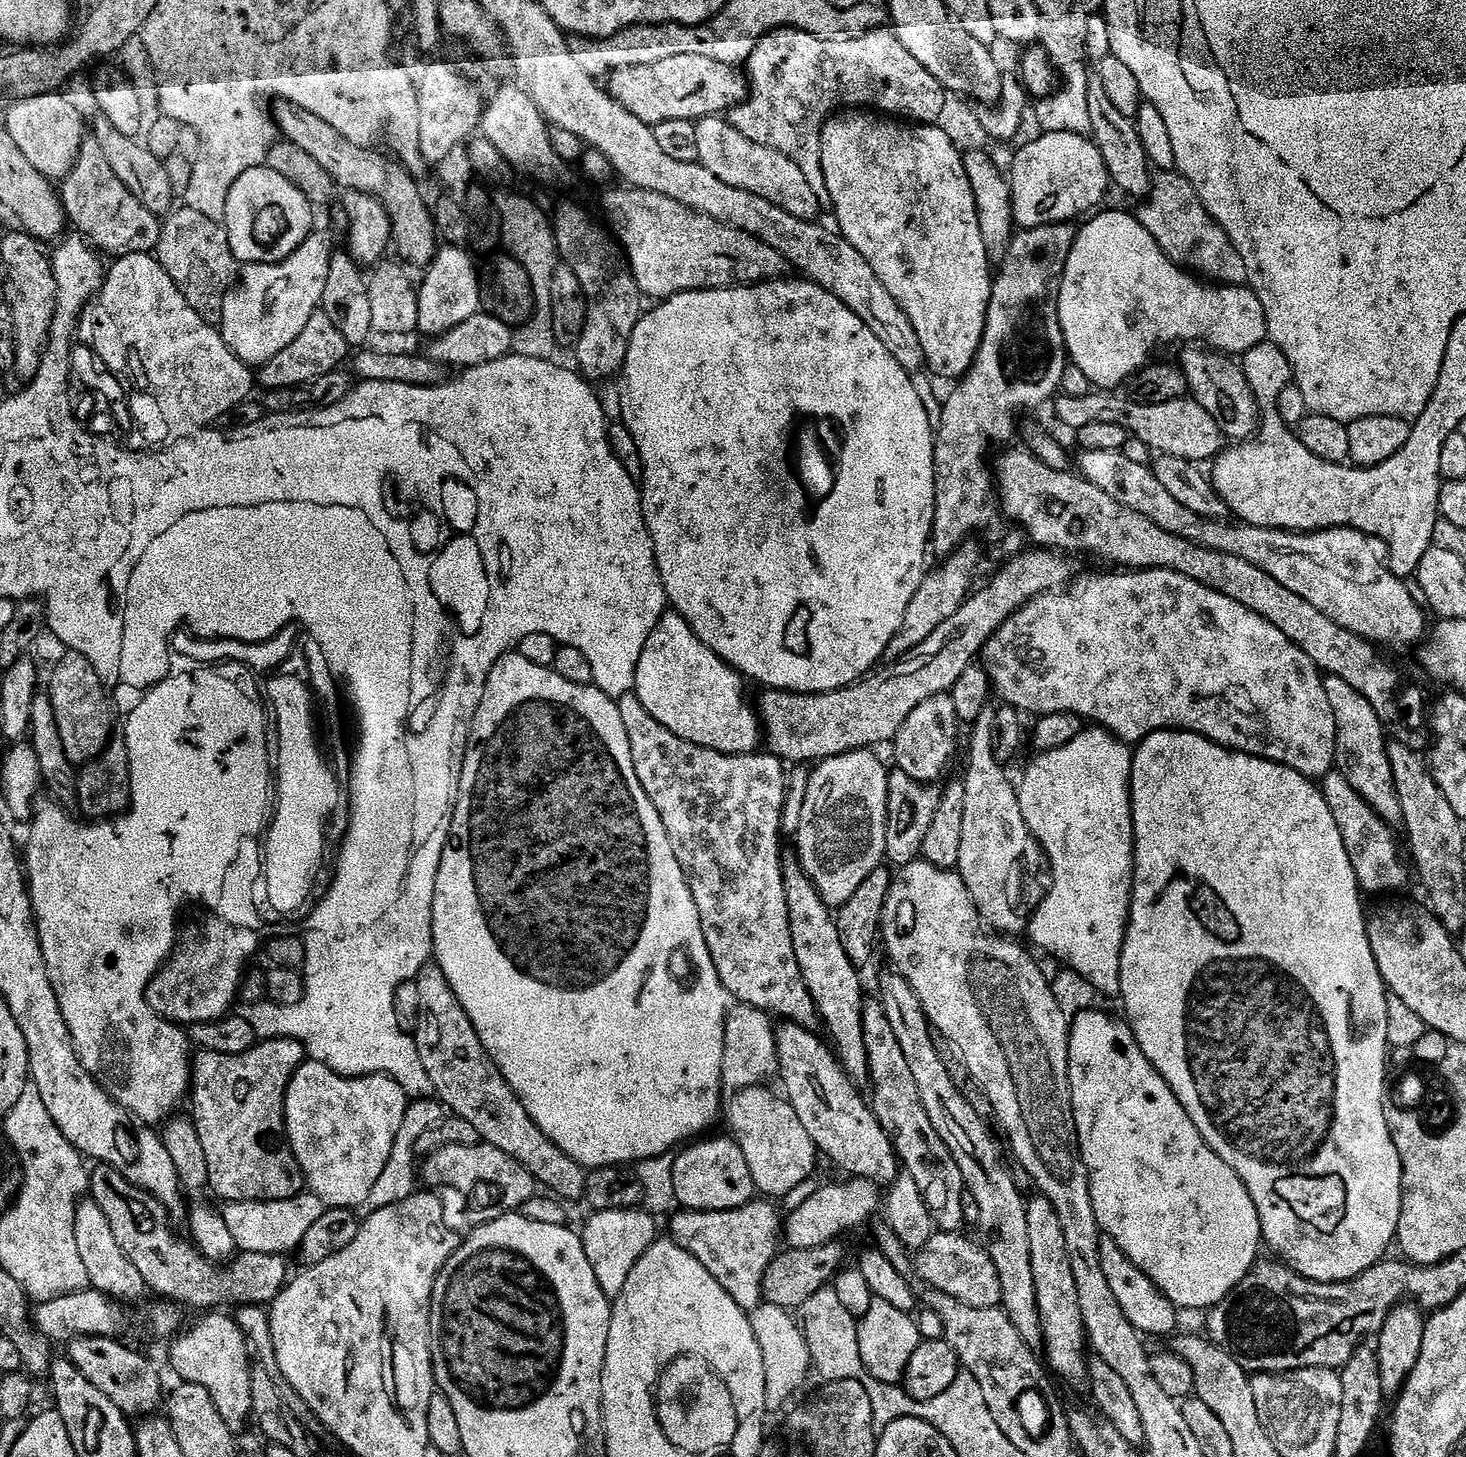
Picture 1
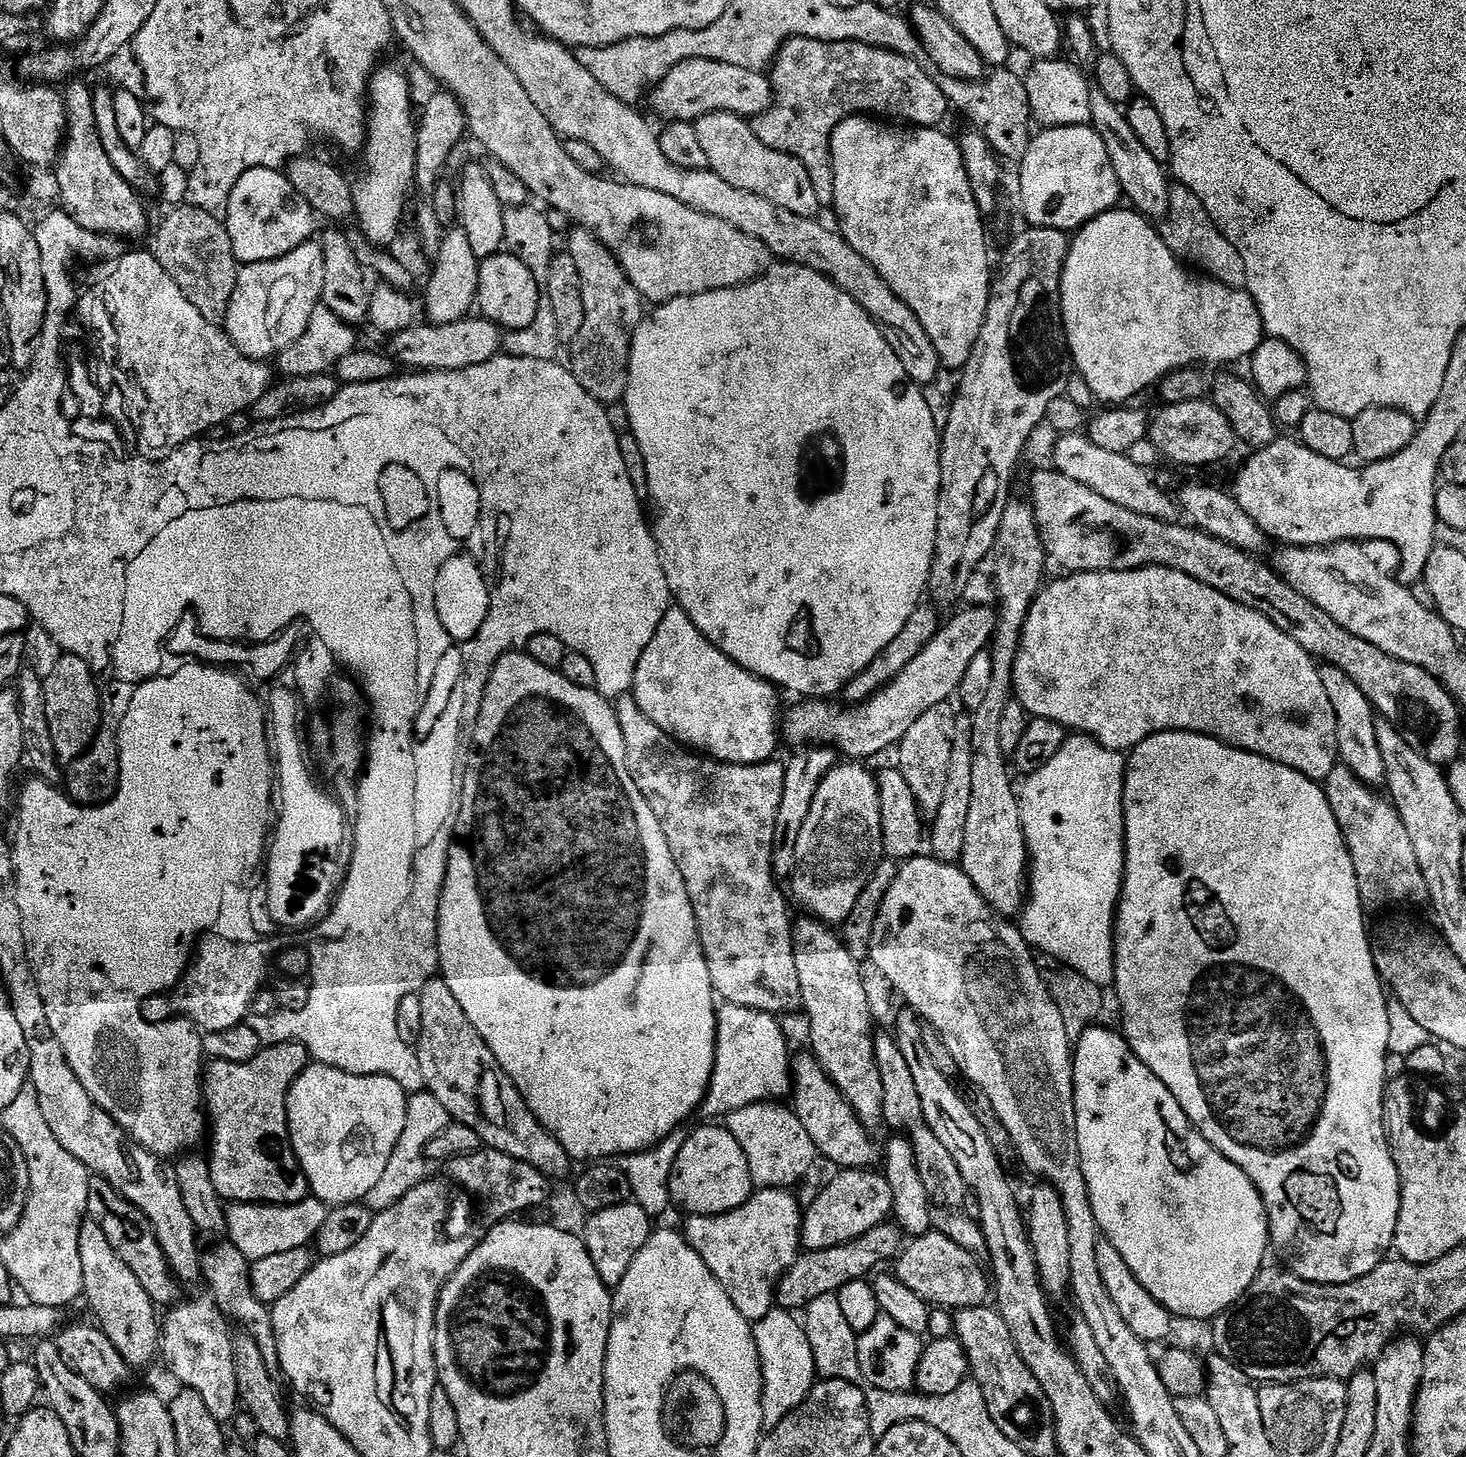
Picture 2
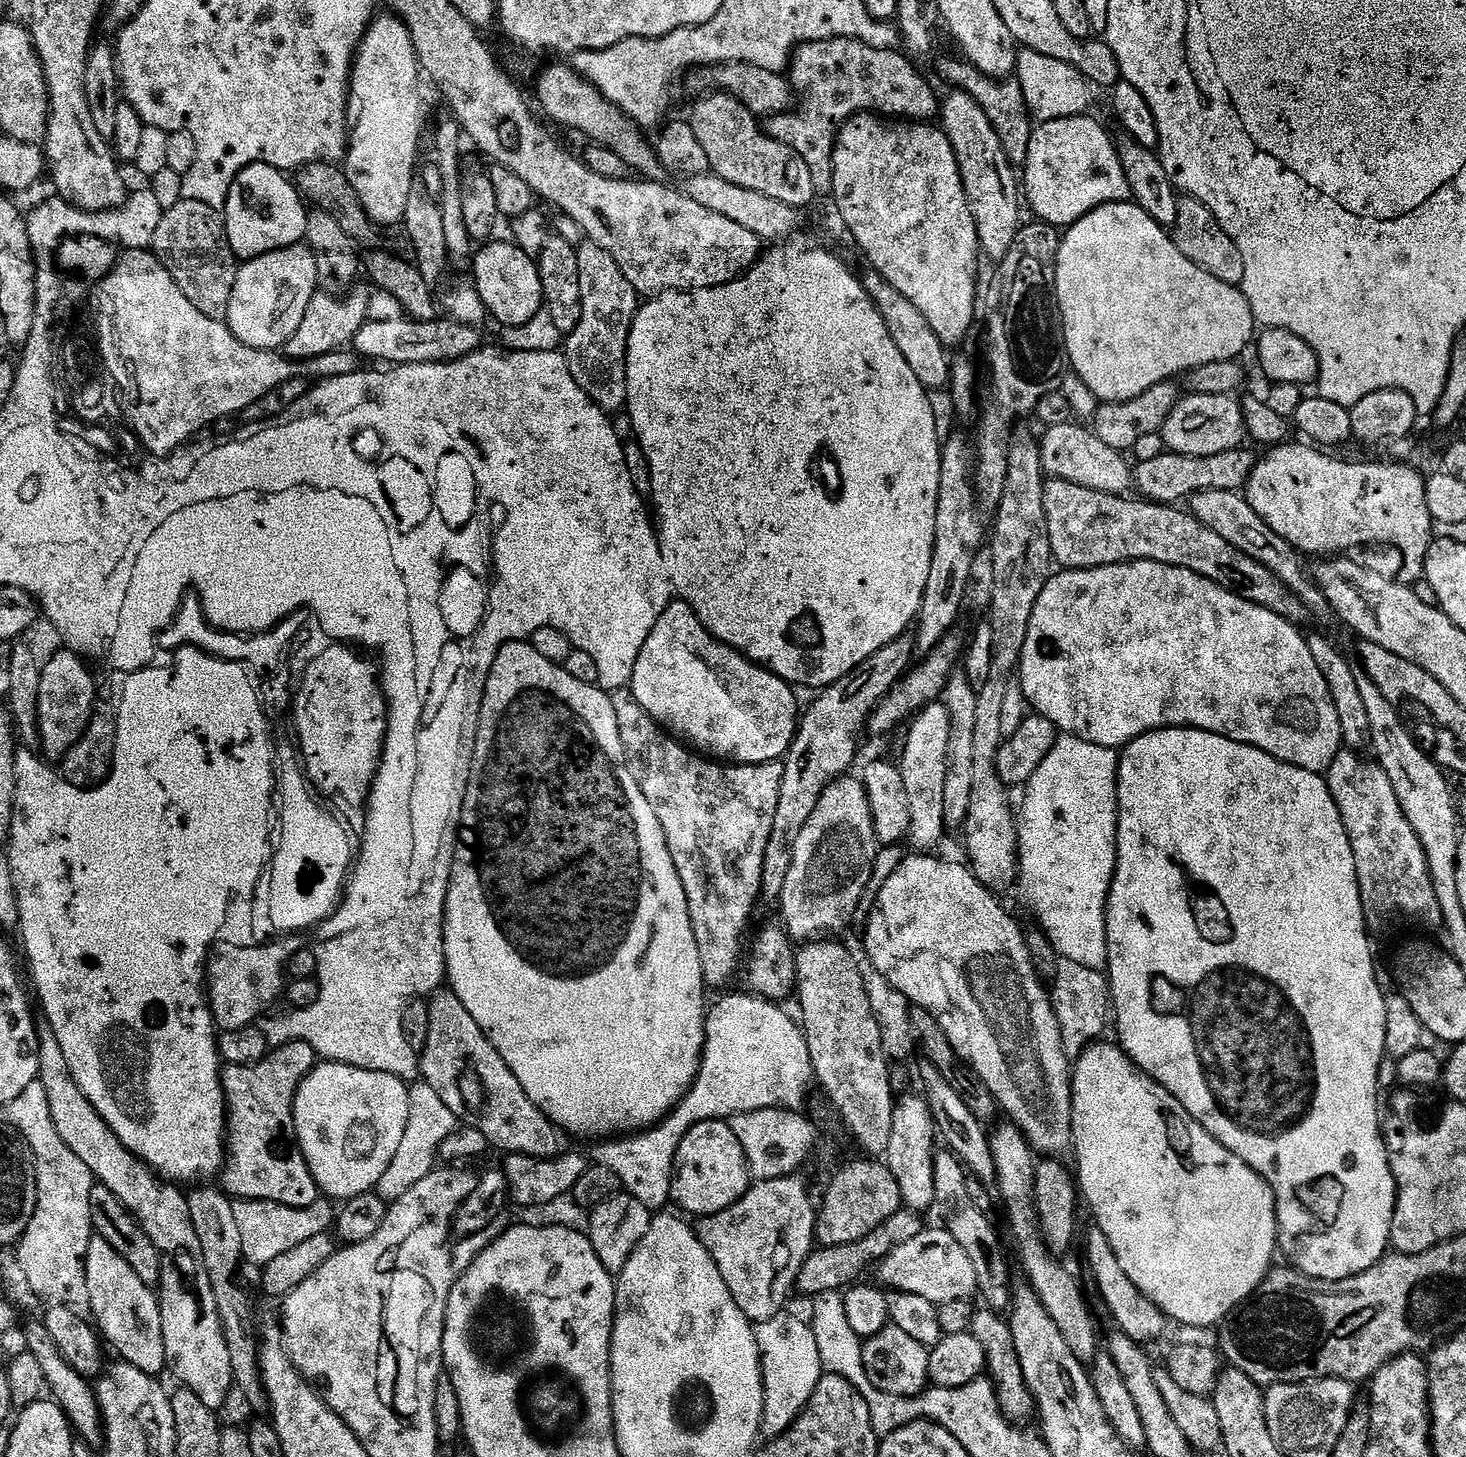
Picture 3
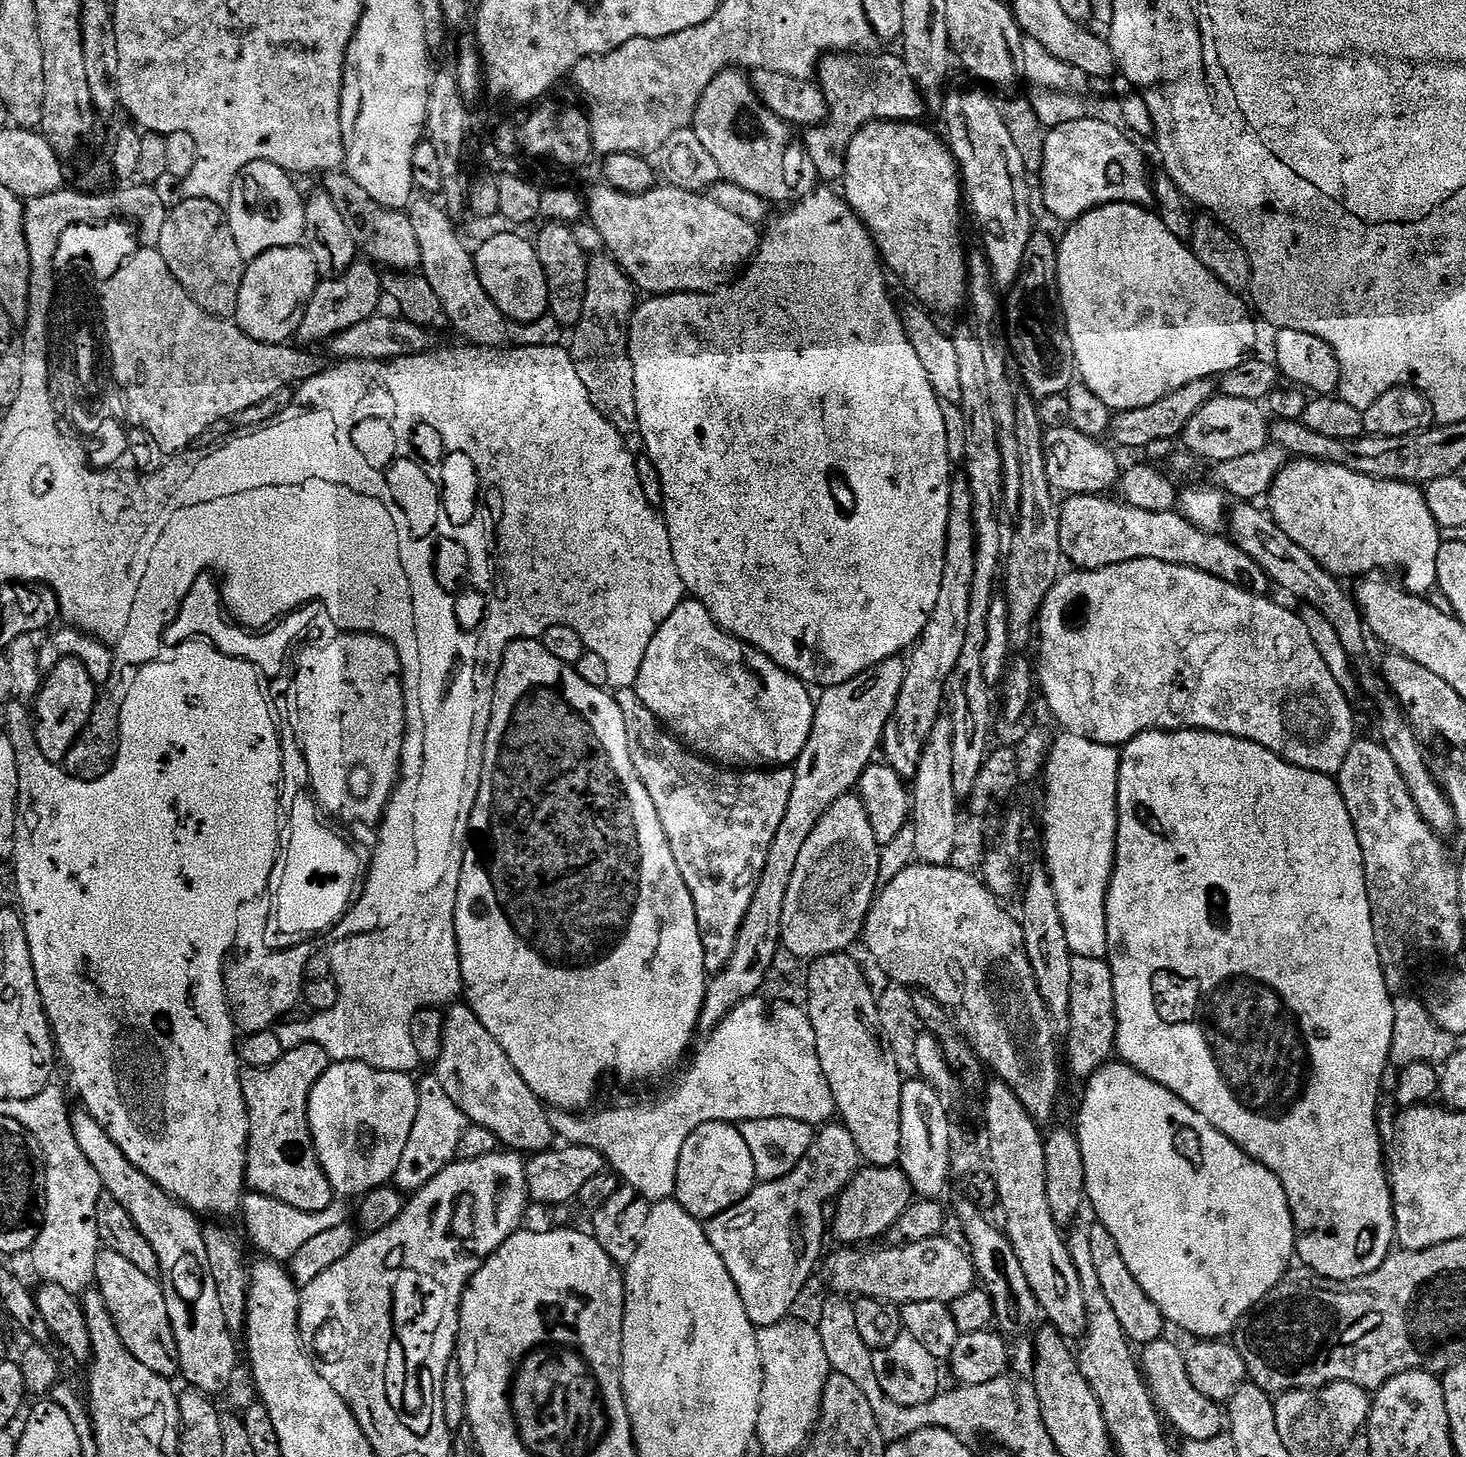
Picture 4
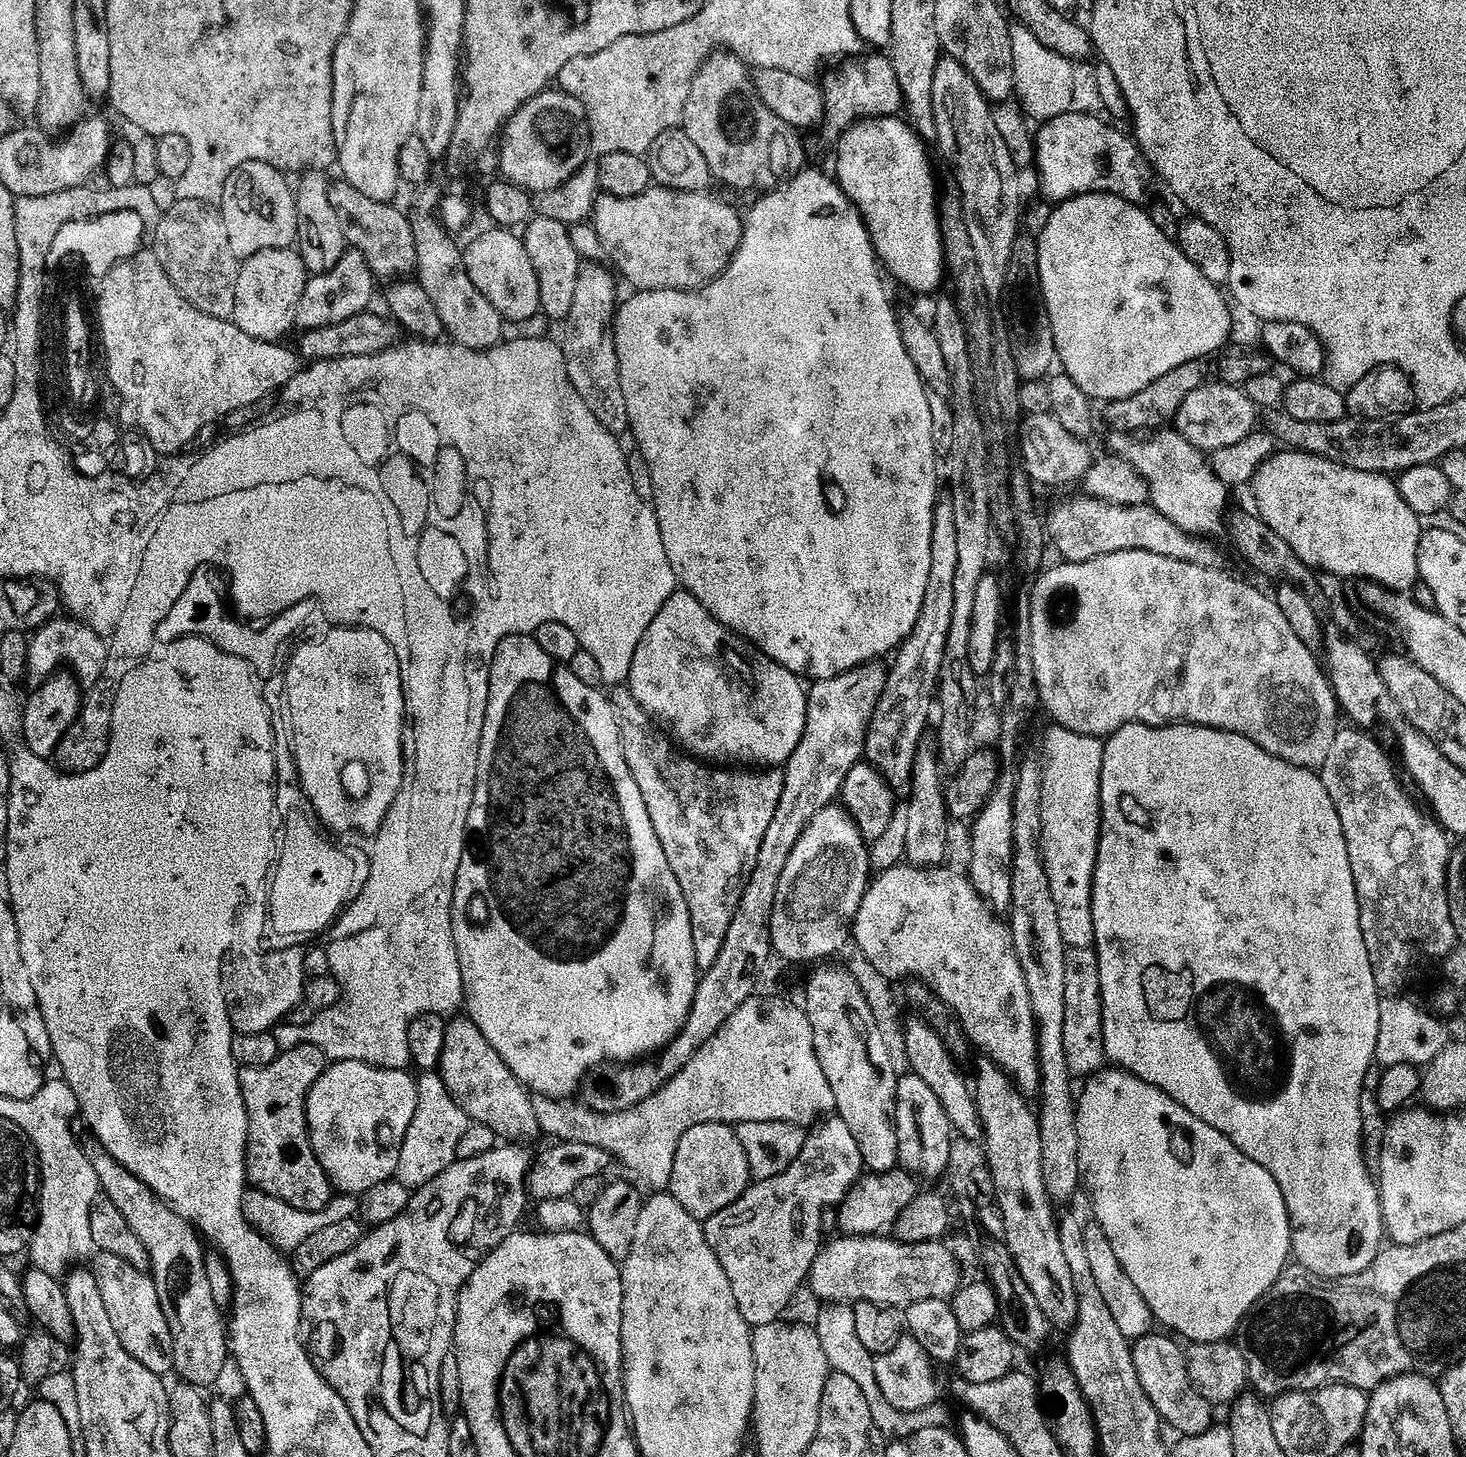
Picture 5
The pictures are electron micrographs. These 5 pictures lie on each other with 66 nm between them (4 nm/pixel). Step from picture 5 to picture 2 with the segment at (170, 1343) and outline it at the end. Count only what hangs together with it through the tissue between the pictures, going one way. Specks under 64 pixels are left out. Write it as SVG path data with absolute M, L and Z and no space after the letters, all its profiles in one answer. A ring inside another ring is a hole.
M90 1218L85 1219L78 1234L78 1254L82 1254L82 1278L84 1279L83 1299L92 1307L95 1323L114 1342L118 1354L133 1369L157 1359L162 1348L162 1324L156 1320L157 1305L142 1290L142 1282L134 1278L134 1270L114 1254L110 1238L102 1231L102 1226Z

